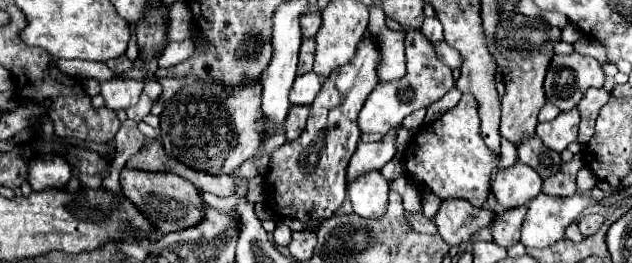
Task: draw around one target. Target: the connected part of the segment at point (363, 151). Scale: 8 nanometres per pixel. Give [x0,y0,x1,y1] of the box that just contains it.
[347,125,403,179]

